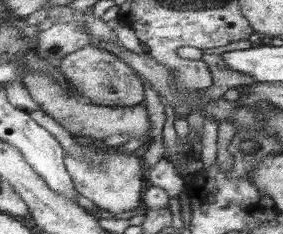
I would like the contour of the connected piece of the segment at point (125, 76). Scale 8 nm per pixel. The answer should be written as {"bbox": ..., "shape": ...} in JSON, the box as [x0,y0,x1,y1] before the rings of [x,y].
{"bbox":[58,44,144,108],"shape":[[[88,44],[80,50],[71,52],[58,64],[63,78],[89,102],[97,105],[120,108],[144,104],[144,84],[133,68],[121,58],[99,46]]]}

